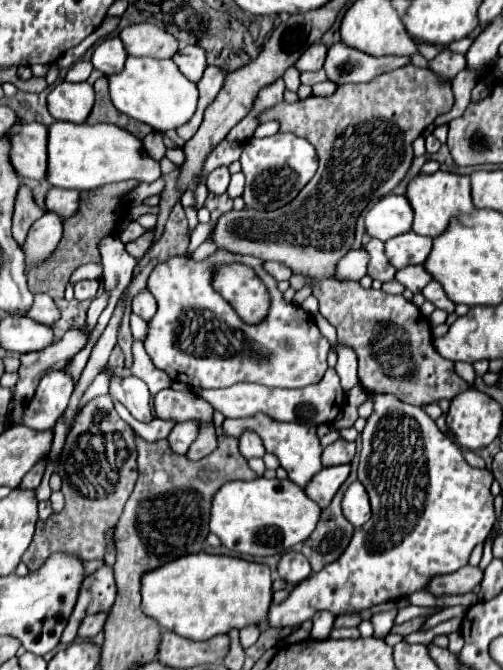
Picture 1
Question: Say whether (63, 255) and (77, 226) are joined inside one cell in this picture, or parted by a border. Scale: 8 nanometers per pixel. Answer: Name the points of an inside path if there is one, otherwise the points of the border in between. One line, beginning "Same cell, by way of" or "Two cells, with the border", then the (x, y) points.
Same cell, by way of (69, 241)

